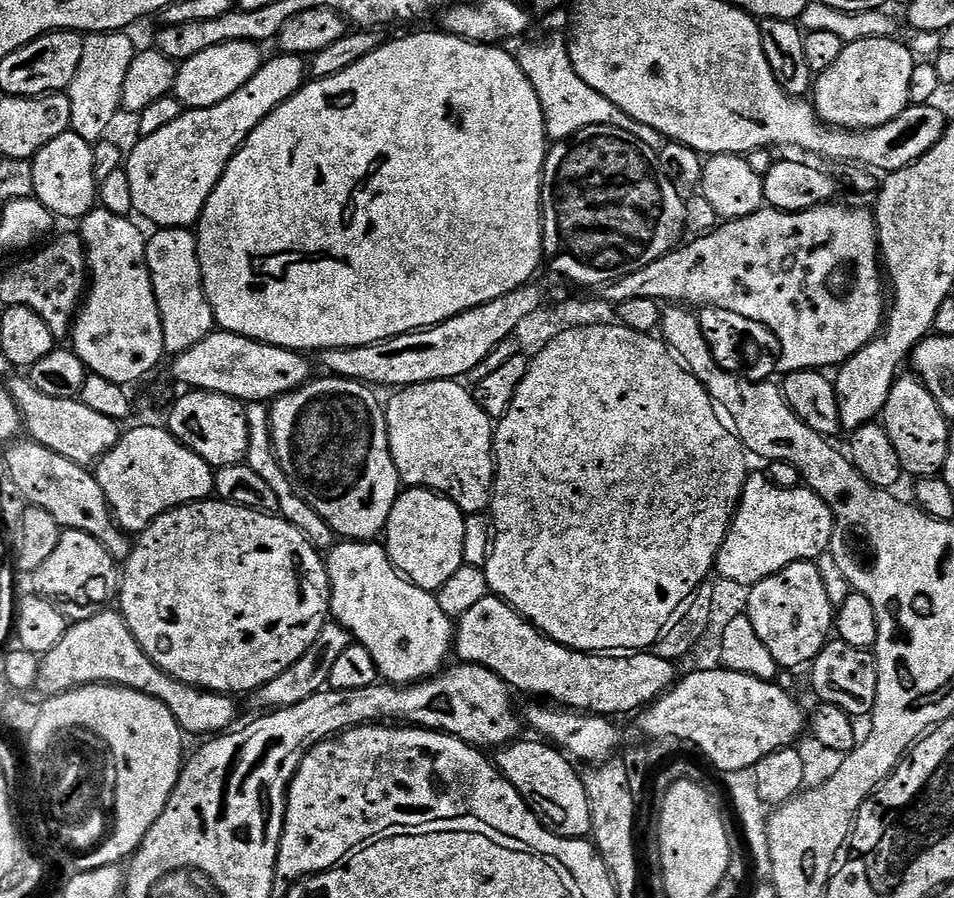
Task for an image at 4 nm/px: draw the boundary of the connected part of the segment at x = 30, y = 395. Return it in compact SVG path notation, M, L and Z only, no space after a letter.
M27 377L24 378L16 378L11 383L8 384L9 392L12 395L12 399L15 401L17 408L20 411L21 419L23 420L25 429L28 428L29 432L27 432L31 439L35 440L37 444L42 444L46 446L48 449L54 450L55 453L62 454L63 457L66 457L73 461L76 464L83 464L85 466L93 465L94 463L97 463L101 456L104 456L105 453L109 452L110 449L112 449L120 437L120 428L119 423L117 421L111 421L108 419L105 419L100 412L96 412L96 410L92 410L92 408L84 405L79 399L76 398L70 398L70 399L54 399L50 398L49 395L44 395L31 382L31 379L28 379Z

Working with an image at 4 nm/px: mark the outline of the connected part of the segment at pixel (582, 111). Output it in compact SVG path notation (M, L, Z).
M552 40L549 44L538 45L537 48L524 48L518 52L518 59L530 86L534 86L538 94L549 141L568 140L587 128L600 128L596 130L619 130L624 134L632 134L636 129L635 139L650 150L666 144L665 137L660 133L655 132L650 126L632 120L623 109L610 102L610 98L598 94L598 90L582 82L582 78L574 70L568 45L564 40Z

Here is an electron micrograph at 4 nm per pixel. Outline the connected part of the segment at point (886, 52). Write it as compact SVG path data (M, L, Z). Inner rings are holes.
M866 37L860 41L845 43L842 55L830 66L830 70L819 73L814 80L814 107L816 115L825 124L832 125L833 128L847 128L849 130L863 130L865 128L877 128L894 118L898 114L910 107L912 104L912 94L910 84L914 78L917 57L912 57L912 52L900 41L900 38L886 37Z

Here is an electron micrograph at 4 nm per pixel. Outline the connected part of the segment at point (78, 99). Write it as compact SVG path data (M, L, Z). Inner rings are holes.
M126 32L89 33L84 39L82 62L66 90L67 98L71 102L71 131L83 143L100 142L107 125L121 109L124 80L138 53L128 35L130 34Z

